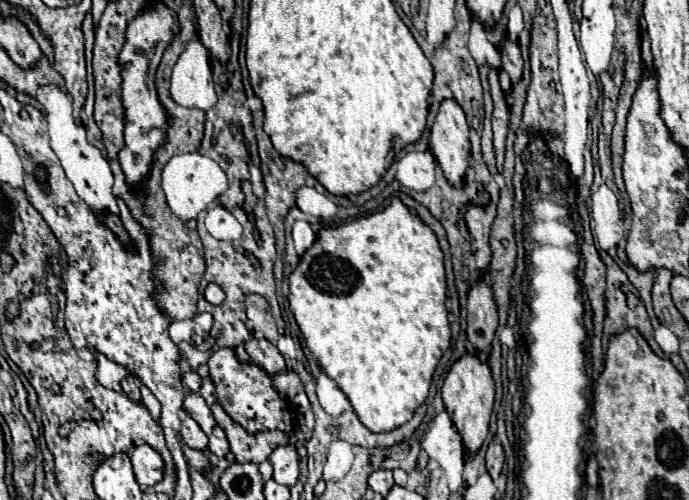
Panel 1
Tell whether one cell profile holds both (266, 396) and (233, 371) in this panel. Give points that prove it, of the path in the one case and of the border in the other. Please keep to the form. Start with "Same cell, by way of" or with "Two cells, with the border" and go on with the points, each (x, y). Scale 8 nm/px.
Same cell, by way of (267, 392), (255, 387)

